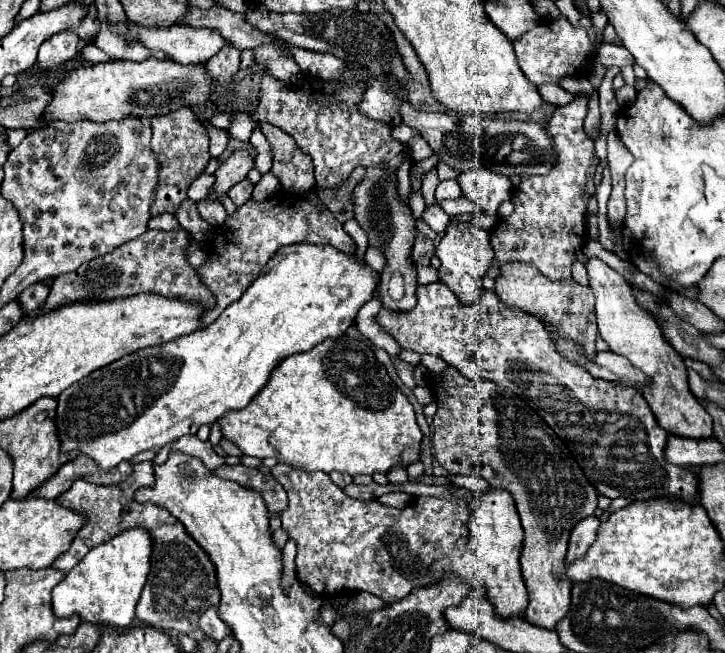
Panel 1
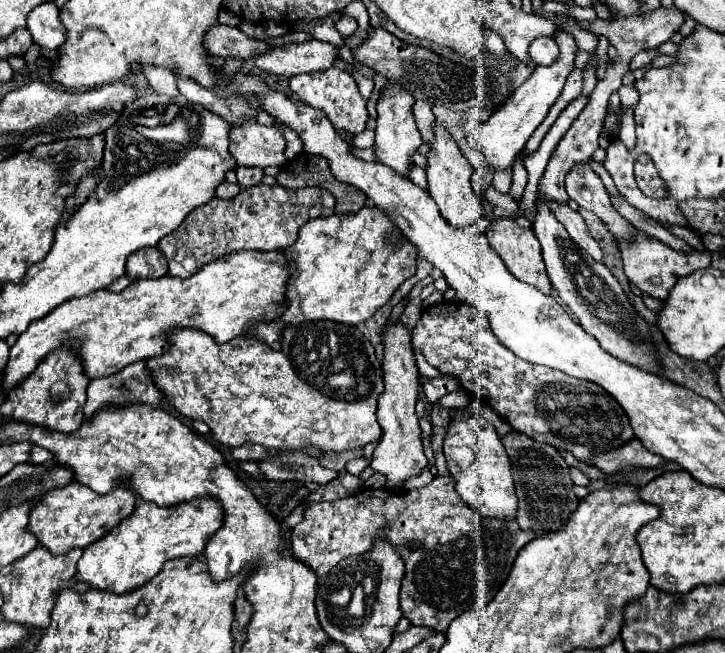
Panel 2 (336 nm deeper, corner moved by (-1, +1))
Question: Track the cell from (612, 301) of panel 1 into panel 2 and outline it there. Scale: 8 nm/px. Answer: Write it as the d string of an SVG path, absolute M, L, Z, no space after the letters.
M550 203L556 219L560 219L560 223L566 227L568 235L572 237L572 241L582 249L586 251L594 261L602 263L604 261L604 253L600 249L600 245L596 243L596 239L590 235L582 215L578 211L572 211L568 205L558 205L558 203Z

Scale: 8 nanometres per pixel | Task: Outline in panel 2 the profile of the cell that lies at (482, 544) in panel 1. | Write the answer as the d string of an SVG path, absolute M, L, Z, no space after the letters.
M456 415L444 439L444 455L448 471L456 481L456 491L464 503L474 507L484 519L516 519L518 499L514 493L512 469L504 445L488 421L478 415Z

